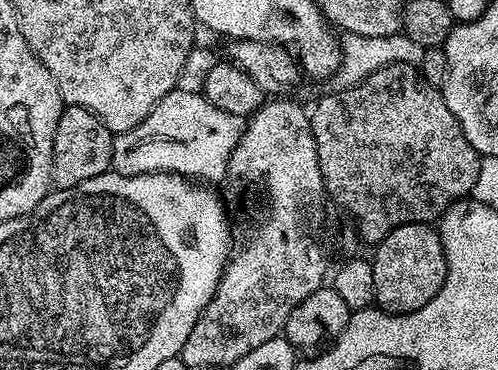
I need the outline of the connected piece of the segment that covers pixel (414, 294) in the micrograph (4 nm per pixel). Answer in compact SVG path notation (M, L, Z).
M410 223L393 229L381 242L374 244L375 255L370 256L373 265L373 289L375 303L380 311L390 311L392 315L404 315L421 309L441 289L447 276L447 262L438 230L430 223Z

